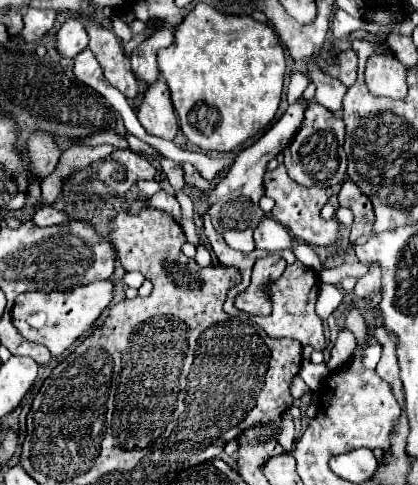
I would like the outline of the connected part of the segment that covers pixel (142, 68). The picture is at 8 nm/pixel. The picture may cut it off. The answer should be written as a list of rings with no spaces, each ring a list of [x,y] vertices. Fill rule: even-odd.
[[[161,28],[155,36],[147,38],[141,42],[133,54],[131,54],[131,68],[133,74],[145,82],[153,84],[159,78],[159,68],[157,68],[157,52],[161,48],[169,48],[173,44],[173,32],[169,28]]]

